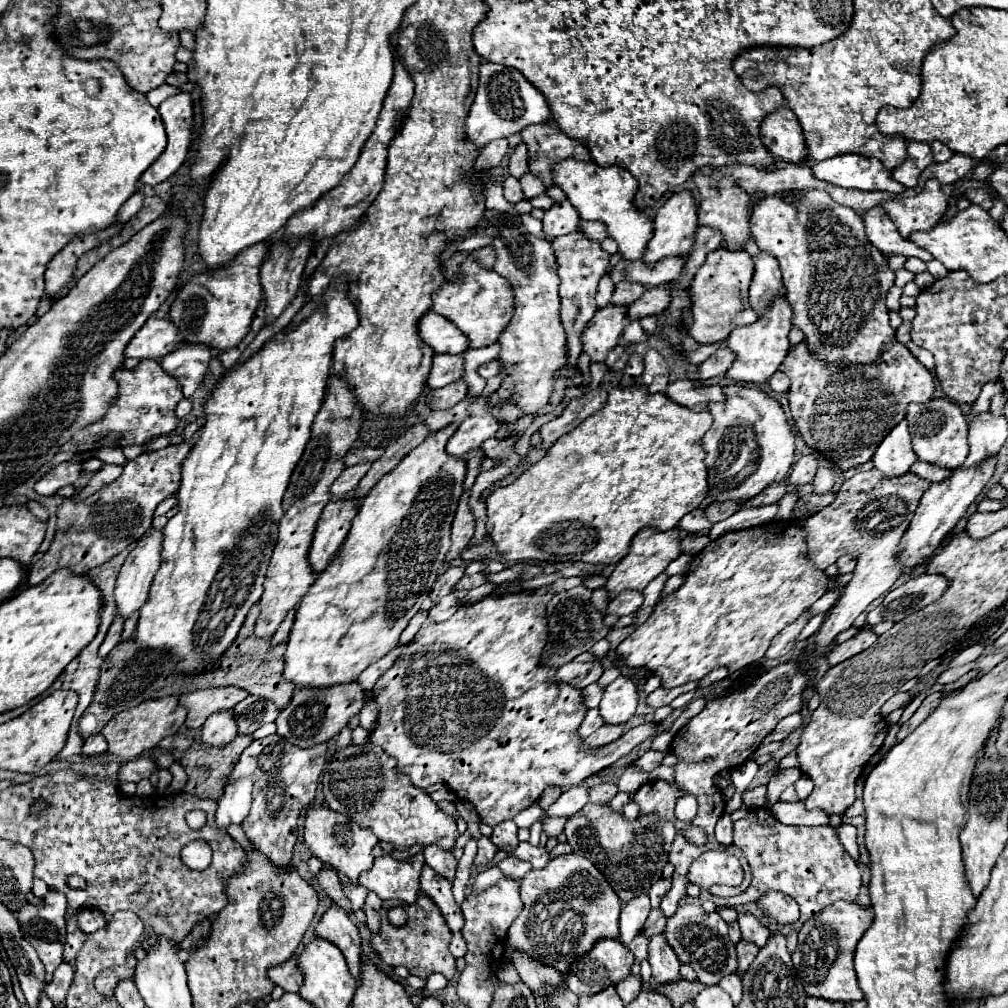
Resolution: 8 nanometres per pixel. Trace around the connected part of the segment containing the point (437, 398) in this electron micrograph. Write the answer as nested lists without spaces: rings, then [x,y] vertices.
[[[461,379],[455,383],[449,383],[441,389],[433,389],[429,395],[429,405],[431,409],[451,409],[453,405],[457,405],[469,391],[469,385]]]

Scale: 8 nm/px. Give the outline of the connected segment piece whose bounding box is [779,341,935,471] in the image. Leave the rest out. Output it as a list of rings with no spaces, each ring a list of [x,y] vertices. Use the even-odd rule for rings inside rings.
[[[805,341],[799,345],[793,345],[785,361],[781,363],[781,369],[785,375],[791,379],[791,389],[789,389],[789,409],[795,421],[797,431],[805,439],[805,443],[819,451],[825,459],[835,463],[839,469],[847,471],[851,467],[857,467],[865,461],[869,461],[877,449],[877,445],[885,439],[889,429],[893,429],[907,413],[909,403],[927,403],[935,395],[935,383],[931,373],[909,353],[905,345],[899,341],[891,341],[885,345],[881,351],[881,357],[869,365],[857,365],[857,363],[829,363],[819,357],[813,357],[809,353],[809,347]],[[849,405],[875,405],[871,409],[857,409],[857,411],[871,411],[871,413],[857,413],[855,419],[837,419],[843,413],[849,413]]]

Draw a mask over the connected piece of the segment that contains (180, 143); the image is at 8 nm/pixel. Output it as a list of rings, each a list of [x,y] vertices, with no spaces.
[[[177,93],[161,103],[161,119],[167,131],[167,147],[159,159],[141,175],[143,185],[157,185],[171,177],[185,161],[191,143],[193,105],[189,93]]]

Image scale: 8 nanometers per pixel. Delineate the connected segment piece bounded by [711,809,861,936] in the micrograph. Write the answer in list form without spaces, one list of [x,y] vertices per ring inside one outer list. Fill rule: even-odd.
[[[751,809],[743,819],[735,821],[735,833],[733,833],[733,845],[739,847],[751,869],[753,869],[753,883],[749,885],[749,889],[737,897],[731,899],[717,899],[711,897],[711,901],[715,901],[715,905],[727,905],[727,907],[735,907],[737,911],[749,911],[755,915],[767,928],[770,934],[783,933],[788,936],[793,929],[798,932],[805,921],[809,921],[811,917],[815,917],[823,907],[845,899],[845,901],[855,901],[859,895],[859,887],[861,887],[861,873],[859,867],[855,863],[855,859],[851,859],[849,853],[845,853],[843,845],[839,843],[837,831],[833,827],[787,827],[783,823],[779,823],[773,813],[769,813],[769,809]],[[769,891],[781,891],[789,897],[793,897],[797,901],[800,909],[800,919],[791,925],[779,926],[775,920],[768,918],[757,906],[757,900],[763,897]]]

